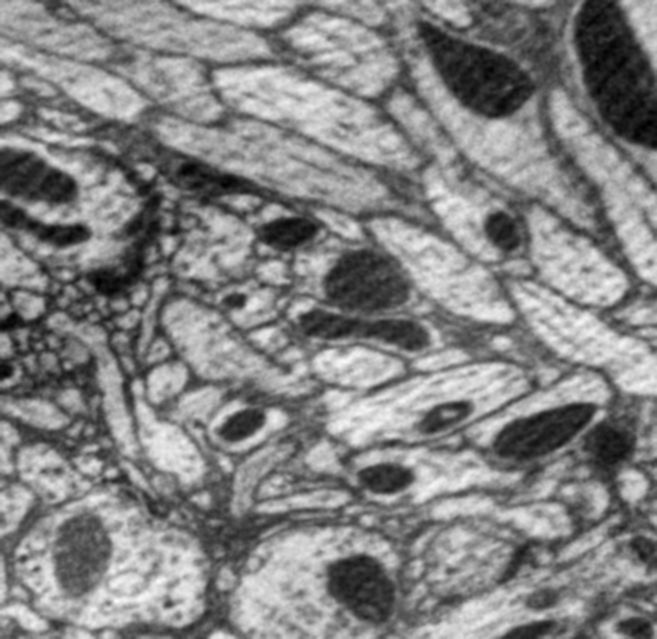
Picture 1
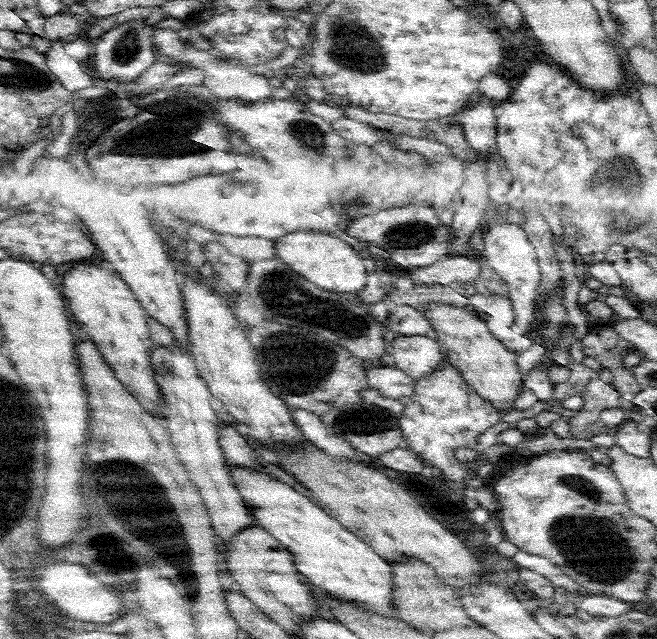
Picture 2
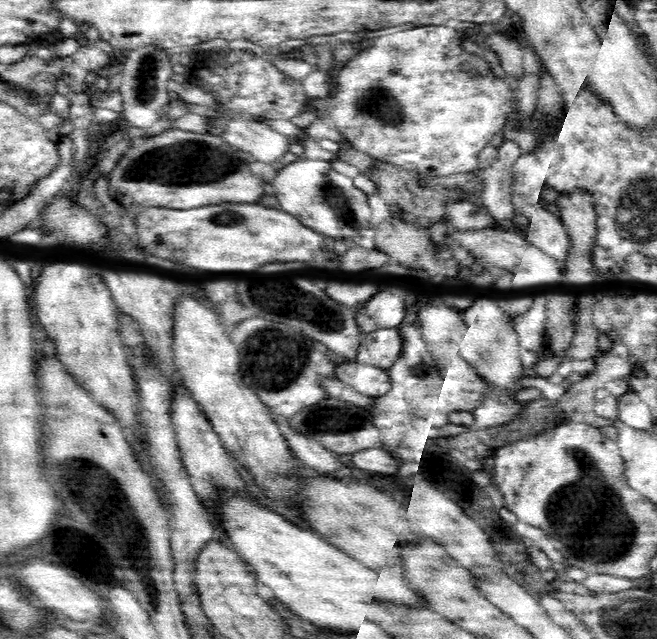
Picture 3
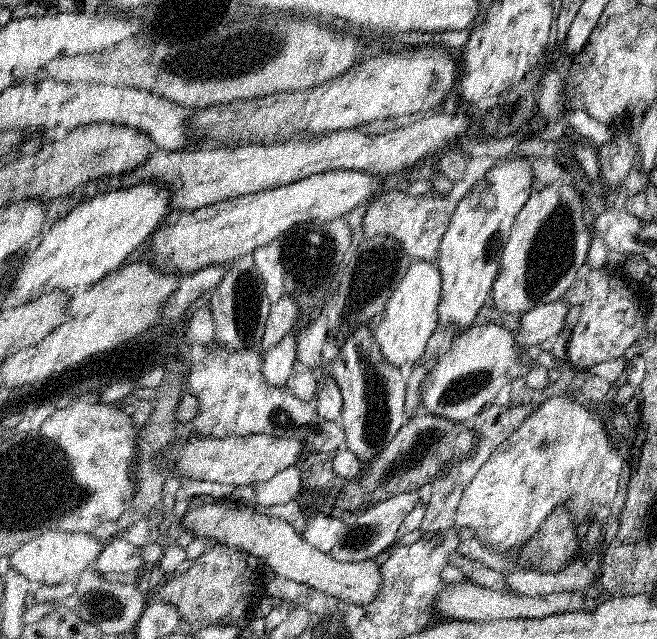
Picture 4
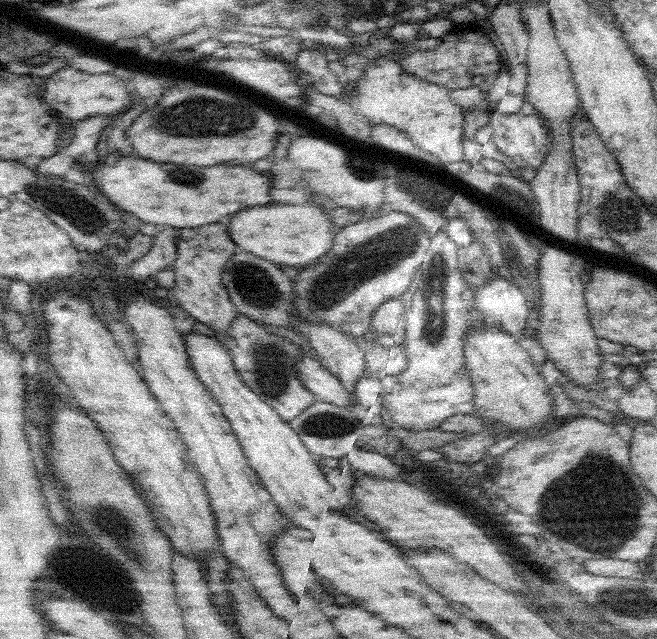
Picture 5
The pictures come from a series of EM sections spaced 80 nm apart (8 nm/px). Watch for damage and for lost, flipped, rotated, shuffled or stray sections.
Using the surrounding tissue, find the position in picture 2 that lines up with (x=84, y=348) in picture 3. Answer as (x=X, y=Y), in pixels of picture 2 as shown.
(x=121, y=353)

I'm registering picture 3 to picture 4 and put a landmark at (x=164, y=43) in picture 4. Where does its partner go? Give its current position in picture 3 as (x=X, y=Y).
(x=125, y=572)

